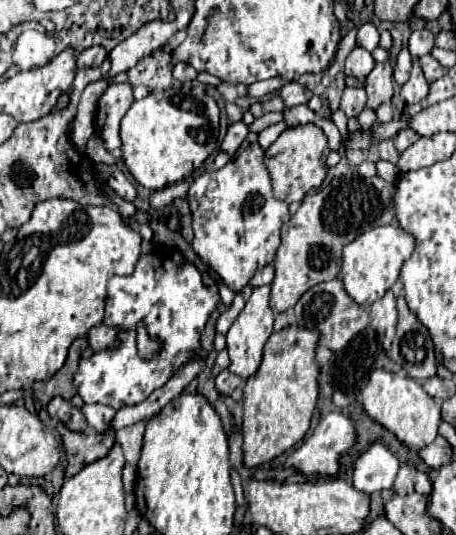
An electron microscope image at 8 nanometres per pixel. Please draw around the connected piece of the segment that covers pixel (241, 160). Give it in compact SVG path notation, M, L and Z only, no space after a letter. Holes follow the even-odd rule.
M257 143L249 145L223 169L197 177L187 193L187 201L193 213L195 253L211 265L235 293L251 281L259 267L273 263L281 243L281 225L289 219L289 205L273 197L271 177L263 165L263 149ZM213 179L217 181L215 189Z

